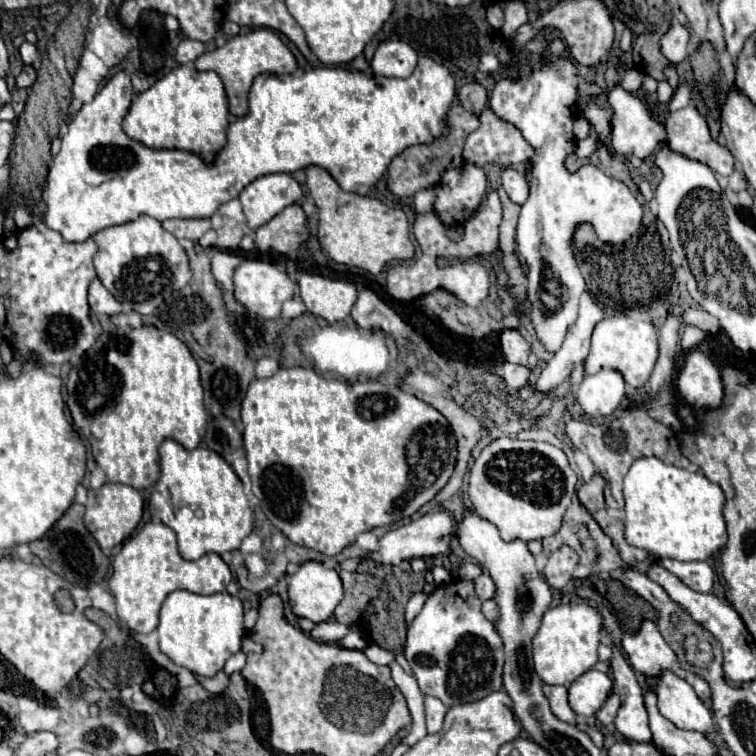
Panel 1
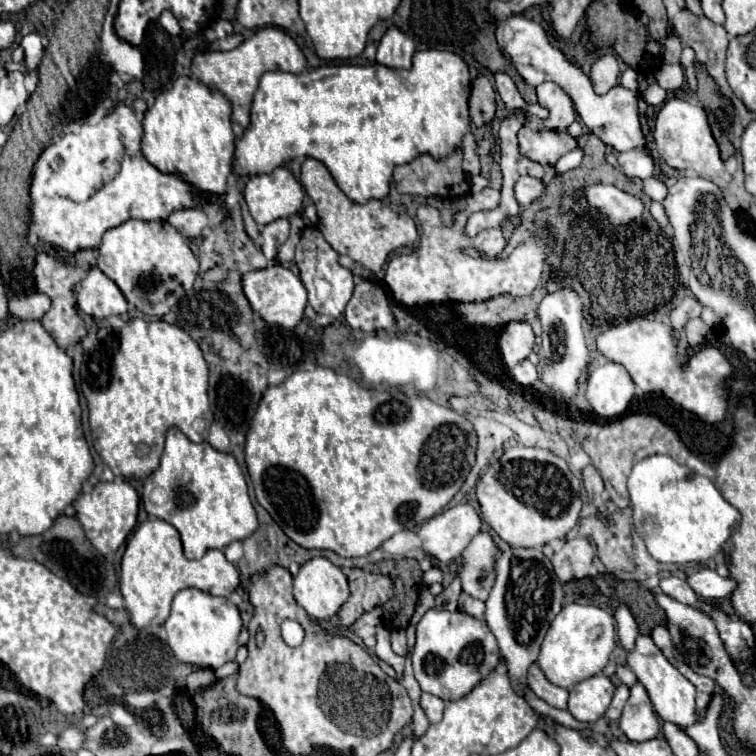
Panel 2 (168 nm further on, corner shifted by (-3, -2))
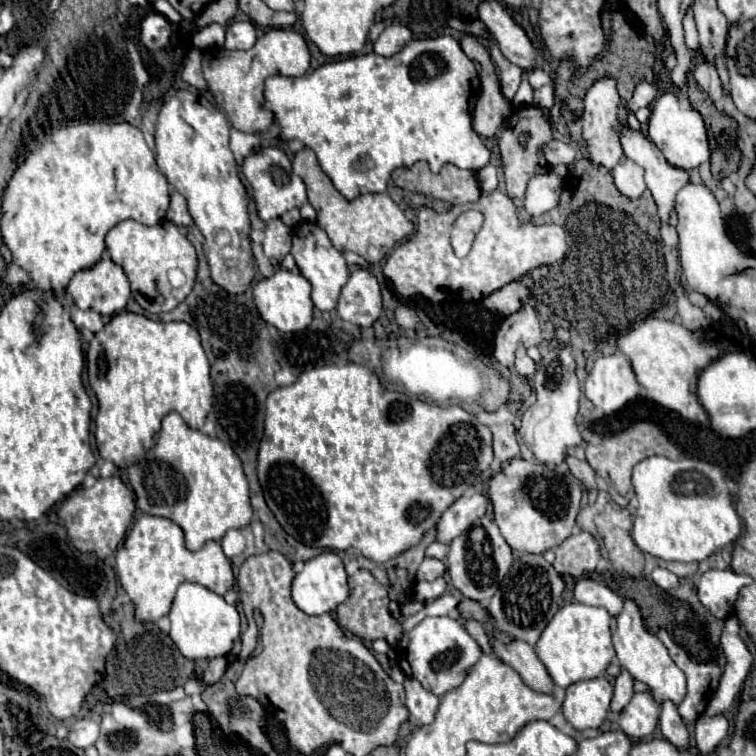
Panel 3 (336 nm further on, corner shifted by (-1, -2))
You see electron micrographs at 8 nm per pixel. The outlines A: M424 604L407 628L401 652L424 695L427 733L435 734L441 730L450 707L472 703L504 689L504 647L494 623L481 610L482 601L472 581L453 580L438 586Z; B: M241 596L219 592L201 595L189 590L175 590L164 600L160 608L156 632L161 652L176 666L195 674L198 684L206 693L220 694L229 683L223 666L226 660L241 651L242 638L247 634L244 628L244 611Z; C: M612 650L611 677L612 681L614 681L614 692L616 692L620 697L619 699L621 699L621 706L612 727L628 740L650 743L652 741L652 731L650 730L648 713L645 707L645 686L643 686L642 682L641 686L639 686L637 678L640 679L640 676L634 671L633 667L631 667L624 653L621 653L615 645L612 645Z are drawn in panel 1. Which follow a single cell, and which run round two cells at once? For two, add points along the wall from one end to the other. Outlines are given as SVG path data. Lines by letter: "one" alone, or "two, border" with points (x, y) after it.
A: two, border (424, 695), (433, 695), (447, 708)
B: two, border (222, 669), (211, 676), (195, 675)
C: one

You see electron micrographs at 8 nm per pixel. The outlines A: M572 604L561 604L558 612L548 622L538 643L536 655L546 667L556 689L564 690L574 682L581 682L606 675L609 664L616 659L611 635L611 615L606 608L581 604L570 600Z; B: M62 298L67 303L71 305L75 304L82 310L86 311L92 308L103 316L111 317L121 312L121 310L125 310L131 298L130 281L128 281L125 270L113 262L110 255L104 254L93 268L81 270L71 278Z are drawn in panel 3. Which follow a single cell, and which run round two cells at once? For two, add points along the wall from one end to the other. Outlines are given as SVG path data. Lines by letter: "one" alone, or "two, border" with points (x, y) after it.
A: one
B: one

